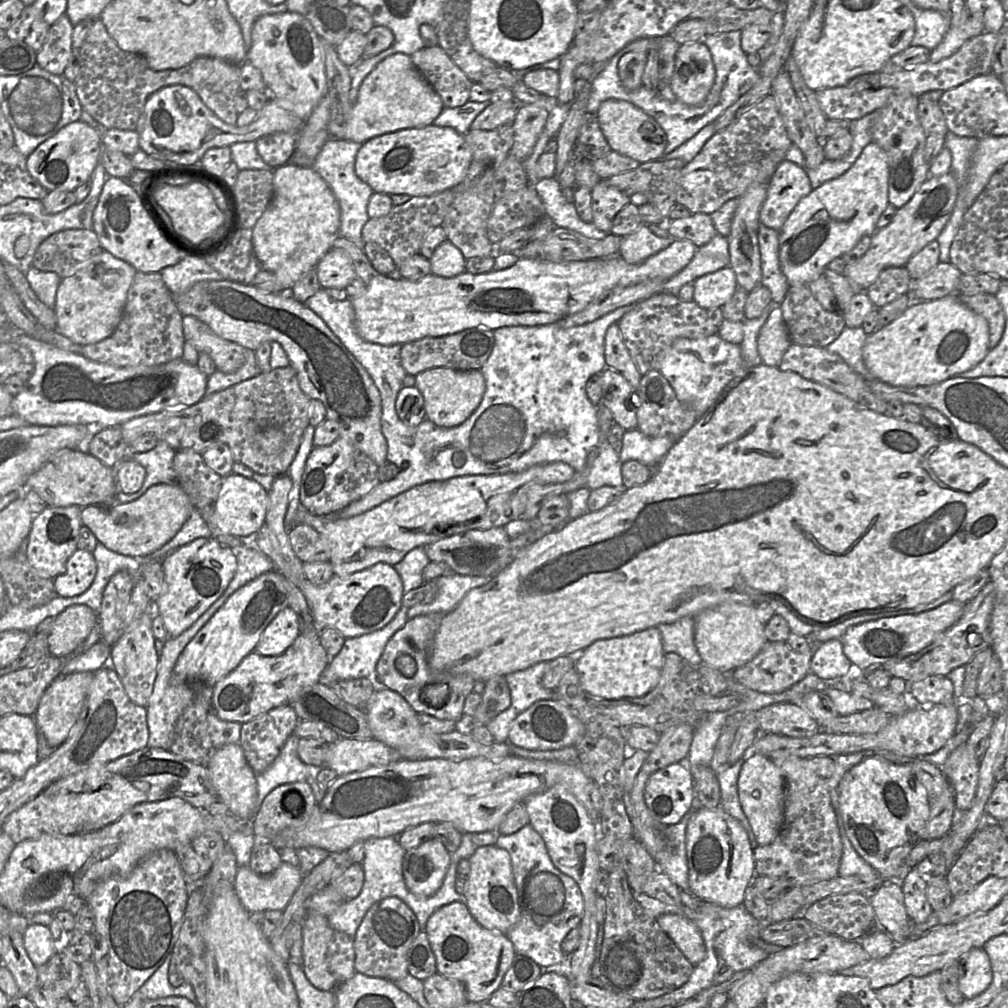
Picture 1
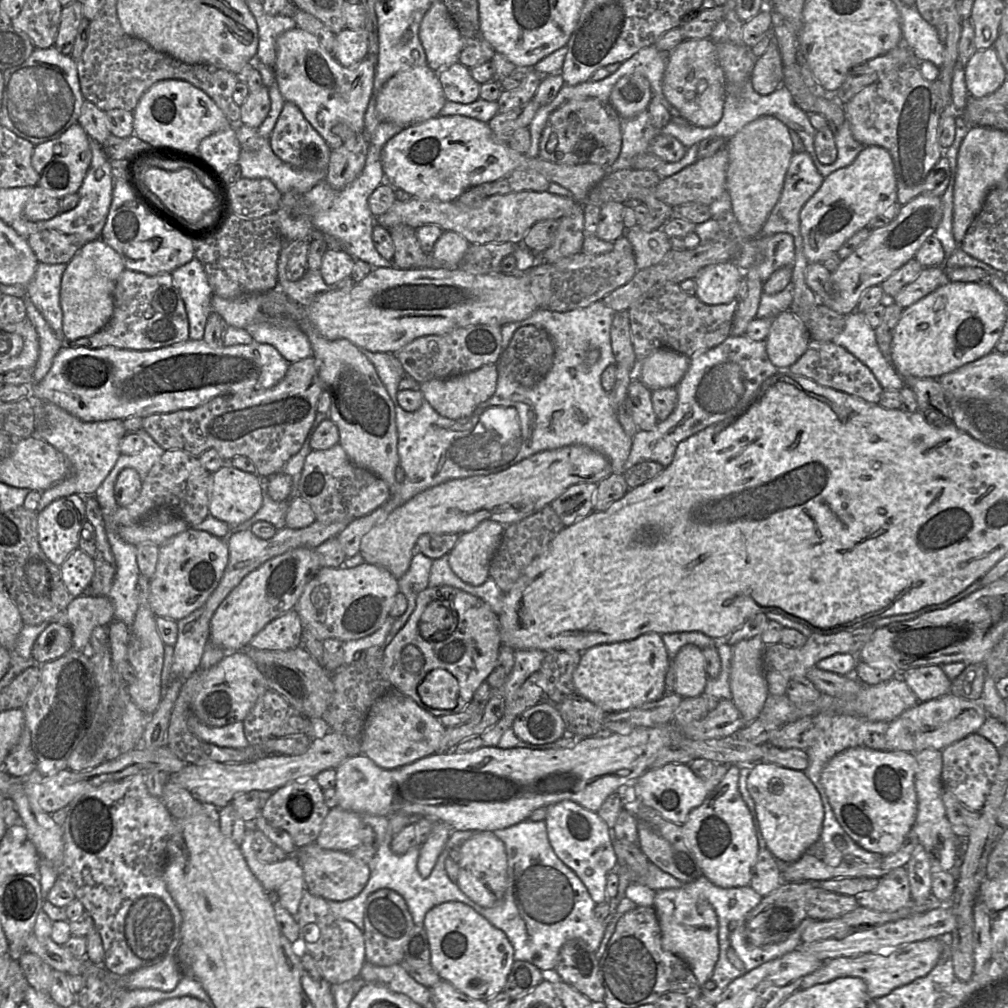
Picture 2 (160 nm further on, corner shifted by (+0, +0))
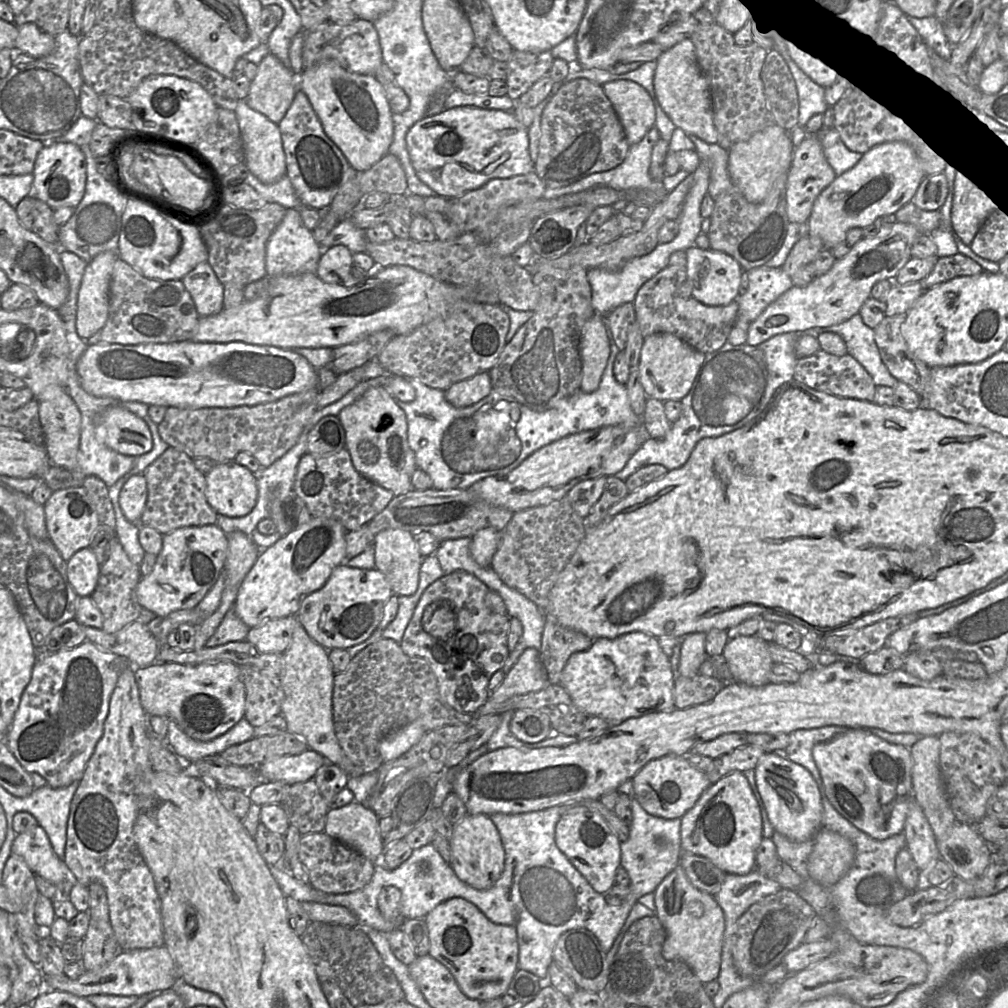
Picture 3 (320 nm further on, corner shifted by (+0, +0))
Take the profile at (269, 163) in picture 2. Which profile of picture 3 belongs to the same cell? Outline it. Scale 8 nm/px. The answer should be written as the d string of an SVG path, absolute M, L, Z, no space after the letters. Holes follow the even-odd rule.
M249 171L245 182L252 186L267 203L277 203L286 209L299 208L302 205L286 174L275 183L265 184Z

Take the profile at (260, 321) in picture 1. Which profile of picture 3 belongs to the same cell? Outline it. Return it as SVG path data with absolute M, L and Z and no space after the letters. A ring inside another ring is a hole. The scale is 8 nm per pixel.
M383 385L369 387L338 418L345 430L345 448L354 468L364 477L399 496L413 490L411 476L417 469L415 454L407 440L405 412Z

